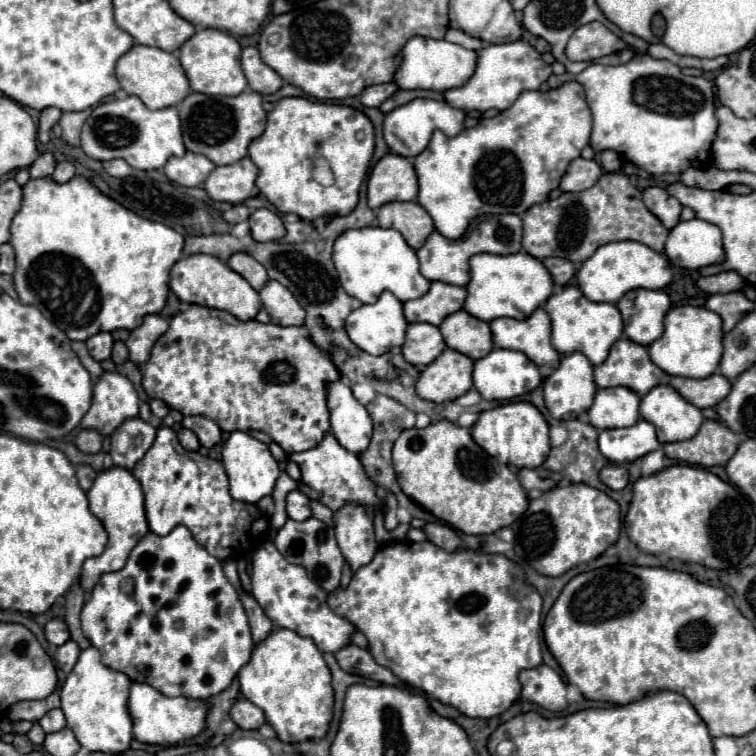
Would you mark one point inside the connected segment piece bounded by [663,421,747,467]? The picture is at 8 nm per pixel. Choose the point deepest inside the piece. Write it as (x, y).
(714, 444)

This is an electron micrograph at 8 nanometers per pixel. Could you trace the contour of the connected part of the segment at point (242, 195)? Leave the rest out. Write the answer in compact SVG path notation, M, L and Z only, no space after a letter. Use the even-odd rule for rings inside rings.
M245 157L237 163L215 167L203 187L213 201L227 201L235 205L253 197L257 175L257 165L249 157Z

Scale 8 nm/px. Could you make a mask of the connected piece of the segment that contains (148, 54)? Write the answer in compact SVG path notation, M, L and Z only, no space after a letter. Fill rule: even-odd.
M133 45L119 61L117 61L117 79L121 87L129 93L139 97L149 109L165 109L181 103L189 93L189 79L181 67L177 55L163 51L159 47L147 45Z

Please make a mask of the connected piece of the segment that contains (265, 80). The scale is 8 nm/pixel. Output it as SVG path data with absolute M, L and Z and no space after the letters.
M245 47L243 55L241 55L241 65L243 65L243 73L249 81L249 87L261 95L269 95L279 91L283 79L277 75L277 71L273 71L269 65L265 65L259 57L259 49L257 47Z

